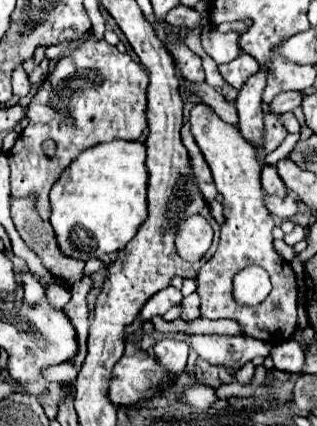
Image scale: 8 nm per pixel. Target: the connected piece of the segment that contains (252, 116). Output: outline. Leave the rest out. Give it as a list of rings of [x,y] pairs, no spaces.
[[[260,70],[238,92],[238,100],[236,100],[236,108],[238,108],[238,116],[240,116],[238,128],[246,140],[260,140],[260,136],[264,132],[264,128],[262,128],[264,78],[266,78],[266,74]]]

